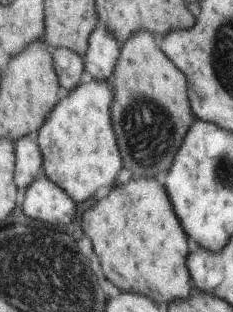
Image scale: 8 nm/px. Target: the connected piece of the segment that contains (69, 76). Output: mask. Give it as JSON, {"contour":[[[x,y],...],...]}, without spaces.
{"contour":[[[72,49],[53,50],[57,71],[61,78],[61,84],[69,92],[82,85],[82,76],[87,70],[85,58]]]}

